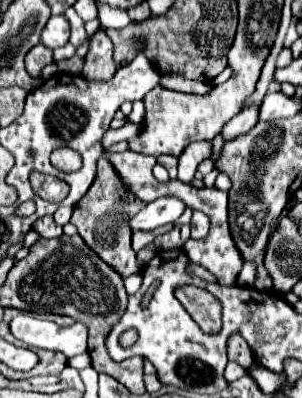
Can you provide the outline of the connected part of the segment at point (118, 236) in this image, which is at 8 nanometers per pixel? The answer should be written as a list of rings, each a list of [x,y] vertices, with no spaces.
[[[100,158],[98,160],[98,174],[90,186],[90,190],[86,192],[86,196],[82,198],[82,202],[76,204],[76,212],[72,212],[70,222],[78,228],[78,234],[84,238],[84,242],[106,262],[110,264],[114,270],[118,270],[118,274],[122,274],[122,278],[138,272],[138,264],[136,264],[136,252],[132,250],[132,230],[130,226],[126,226],[126,222],[130,222],[130,218],[134,218],[134,214],[138,214],[142,208],[146,206],[146,202],[142,202],[140,198],[134,198],[134,194],[130,194],[130,190],[126,190],[126,186],[122,186],[122,182],[118,182],[118,174],[114,174],[114,166],[110,166],[108,158]]]

